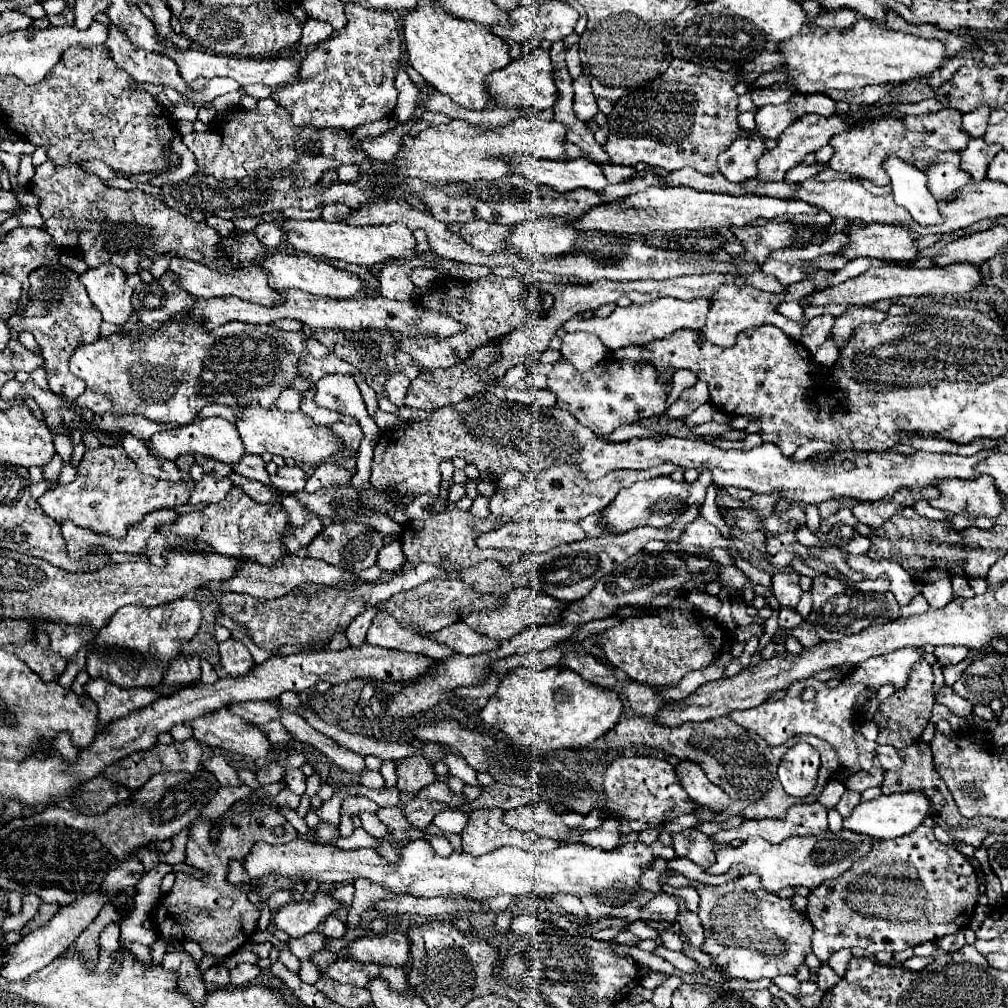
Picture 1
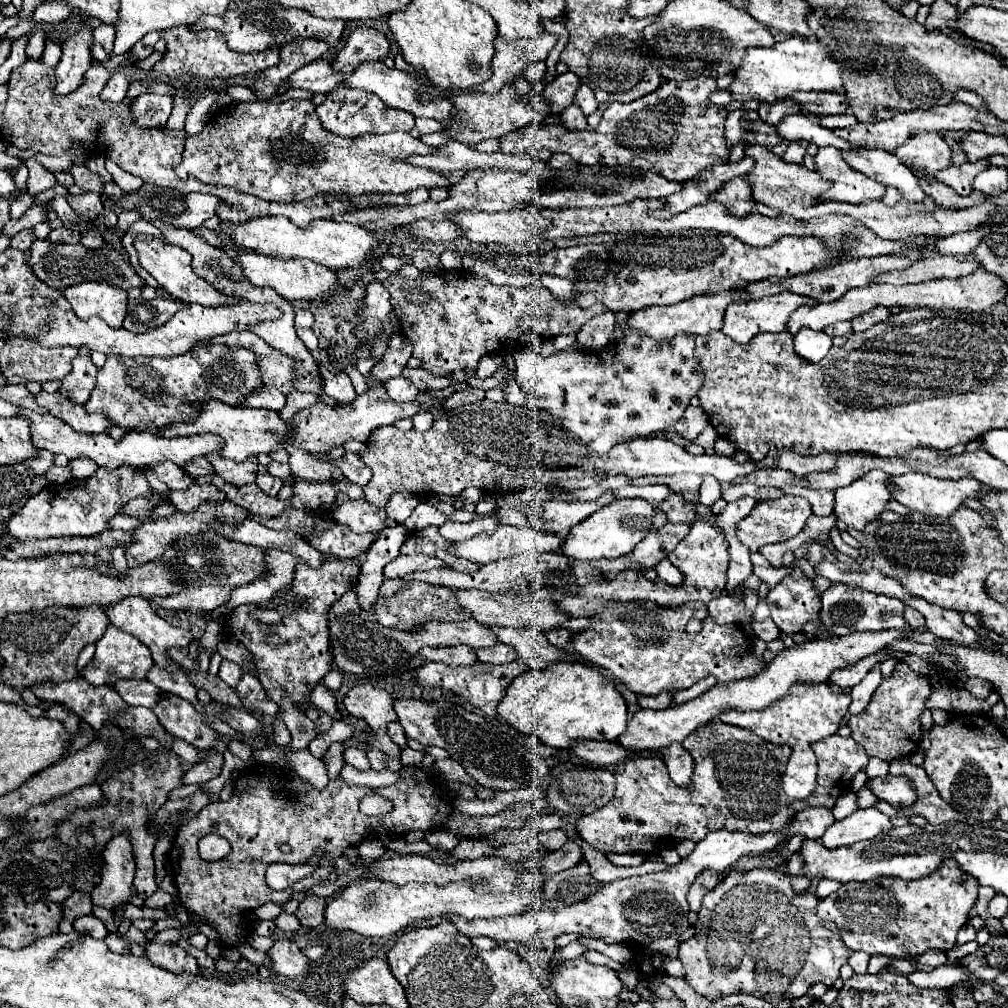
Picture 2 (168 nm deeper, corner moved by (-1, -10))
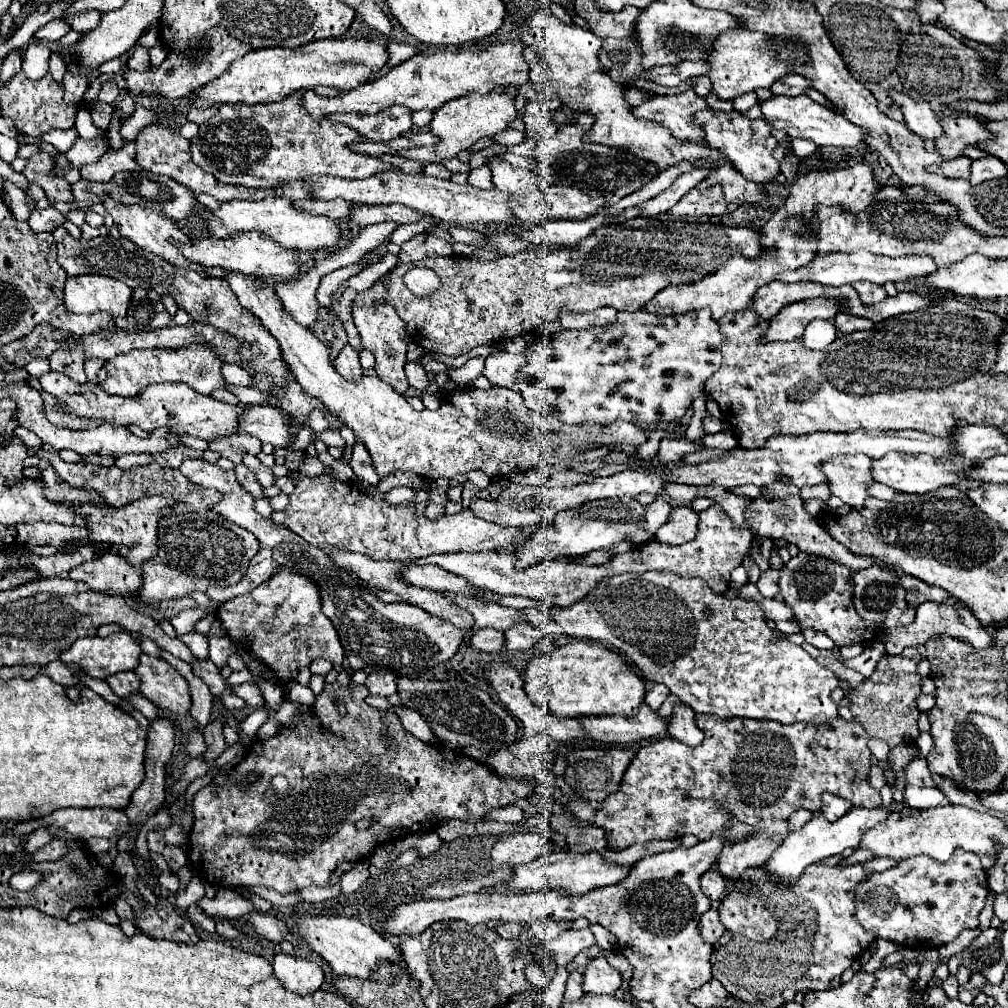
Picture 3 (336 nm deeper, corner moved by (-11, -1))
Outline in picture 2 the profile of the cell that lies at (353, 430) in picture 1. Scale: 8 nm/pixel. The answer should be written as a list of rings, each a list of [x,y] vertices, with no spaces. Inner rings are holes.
[[[345,452],[341,456],[341,460],[337,462],[337,468],[345,474],[347,480],[351,480],[353,484],[357,484],[361,488],[371,480],[371,470],[353,452]]]

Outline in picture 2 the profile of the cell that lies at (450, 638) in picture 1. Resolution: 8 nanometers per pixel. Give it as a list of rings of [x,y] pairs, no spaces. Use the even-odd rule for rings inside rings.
[[[495,644],[495,646],[483,648],[483,650],[475,650],[475,654],[477,654],[479,662],[489,662],[489,664],[507,664],[507,662],[517,660],[515,648],[507,646],[507,644]]]

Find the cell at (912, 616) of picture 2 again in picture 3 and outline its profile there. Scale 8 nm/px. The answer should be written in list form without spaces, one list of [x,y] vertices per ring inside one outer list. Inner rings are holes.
[[[927,601],[923,605],[917,607],[917,617],[911,625],[907,625],[905,629],[887,629],[887,655],[895,657],[899,655],[905,647],[919,647],[925,645],[933,635],[949,635],[955,637],[959,641],[969,643],[975,651],[981,649],[991,649],[993,647],[993,635],[985,631],[985,627],[977,621],[977,617],[973,617],[973,613],[969,613],[969,609],[953,609],[953,605],[937,605],[933,601]]]

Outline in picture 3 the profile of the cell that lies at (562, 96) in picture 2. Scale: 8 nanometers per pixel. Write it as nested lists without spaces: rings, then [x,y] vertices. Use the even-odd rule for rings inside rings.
[[[547,99],[547,101],[529,101],[527,105],[525,105],[525,111],[523,111],[523,123],[525,123],[525,133],[529,135],[529,137],[539,137],[537,135],[537,131],[539,131],[539,127],[541,125],[545,125],[549,119],[551,119],[551,115],[561,107],[559,105],[559,101],[561,99]]]

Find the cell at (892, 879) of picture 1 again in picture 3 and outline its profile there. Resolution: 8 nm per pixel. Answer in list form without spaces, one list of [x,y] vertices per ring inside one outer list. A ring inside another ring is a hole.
[[[957,849],[953,857],[947,863],[937,863],[931,857],[913,857],[913,861],[901,861],[899,865],[873,873],[867,879],[863,879],[855,891],[853,891],[853,903],[855,903],[855,919],[867,929],[873,931],[881,939],[889,939],[905,949],[925,951],[925,949],[937,949],[941,945],[951,943],[963,929],[975,929],[979,927],[979,911],[985,907],[989,885],[987,885],[987,873],[975,853],[965,853]]]

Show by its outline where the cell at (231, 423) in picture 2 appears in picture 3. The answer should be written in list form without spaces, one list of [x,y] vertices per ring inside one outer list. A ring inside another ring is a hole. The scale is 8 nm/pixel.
[[[49,371],[39,377],[42,389],[53,393],[57,397],[57,406],[63,407],[67,413],[87,419],[101,419],[111,425],[137,425],[143,431],[151,433],[159,427],[167,427],[179,435],[191,435],[205,441],[213,441],[219,437],[229,437],[239,433],[239,417],[245,413],[241,405],[229,405],[215,401],[211,395],[197,393],[185,383],[163,383],[163,385],[149,385],[137,397],[119,397],[107,395],[99,385],[93,383],[75,383],[69,381],[63,373]]]

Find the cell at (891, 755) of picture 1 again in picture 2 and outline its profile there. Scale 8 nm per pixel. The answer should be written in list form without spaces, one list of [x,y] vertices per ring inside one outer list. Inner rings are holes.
[[[869,758],[869,764],[865,768],[869,778],[877,778],[877,776],[887,776],[889,774],[889,764],[879,760],[879,758]]]

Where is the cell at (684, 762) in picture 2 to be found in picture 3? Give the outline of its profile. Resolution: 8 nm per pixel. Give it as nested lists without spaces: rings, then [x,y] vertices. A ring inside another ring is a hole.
[[[677,705],[673,711],[673,721],[669,721],[669,735],[677,741],[699,747],[703,741],[703,731],[695,725],[695,713],[687,705]]]

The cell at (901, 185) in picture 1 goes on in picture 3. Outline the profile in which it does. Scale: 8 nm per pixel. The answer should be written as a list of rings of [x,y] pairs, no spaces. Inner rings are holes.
[[[775,95],[773,99],[761,103],[761,111],[763,111],[765,119],[775,129],[783,129],[791,137],[811,139],[819,147],[825,147],[825,145],[831,145],[831,147],[859,147],[859,145],[867,145],[867,137],[869,137],[869,131],[867,129],[861,129],[861,127],[853,125],[845,117],[841,117],[835,111],[831,111],[831,109],[815,103],[807,95],[801,95],[801,97]]]

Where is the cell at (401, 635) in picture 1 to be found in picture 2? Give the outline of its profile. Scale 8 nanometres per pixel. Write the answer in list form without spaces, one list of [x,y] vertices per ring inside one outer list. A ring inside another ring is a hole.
[[[453,646],[453,648],[423,648],[419,652],[429,662],[445,662],[451,666],[471,666],[477,662],[475,650],[467,646]]]

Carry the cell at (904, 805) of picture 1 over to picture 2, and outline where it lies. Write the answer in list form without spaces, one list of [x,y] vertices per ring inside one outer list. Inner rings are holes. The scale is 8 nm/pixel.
[[[875,806],[859,808],[843,820],[835,820],[821,836],[823,846],[829,850],[837,846],[851,846],[859,840],[871,840],[879,834],[887,834],[893,828],[889,816],[879,812]]]

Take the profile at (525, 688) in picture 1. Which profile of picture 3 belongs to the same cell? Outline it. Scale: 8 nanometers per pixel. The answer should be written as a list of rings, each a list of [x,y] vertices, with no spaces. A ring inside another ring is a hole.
[[[571,641],[555,651],[533,658],[523,673],[523,691],[537,707],[545,703],[557,719],[565,717],[601,717],[601,715],[637,715],[645,697],[645,681],[633,673],[625,659],[597,643]]]

